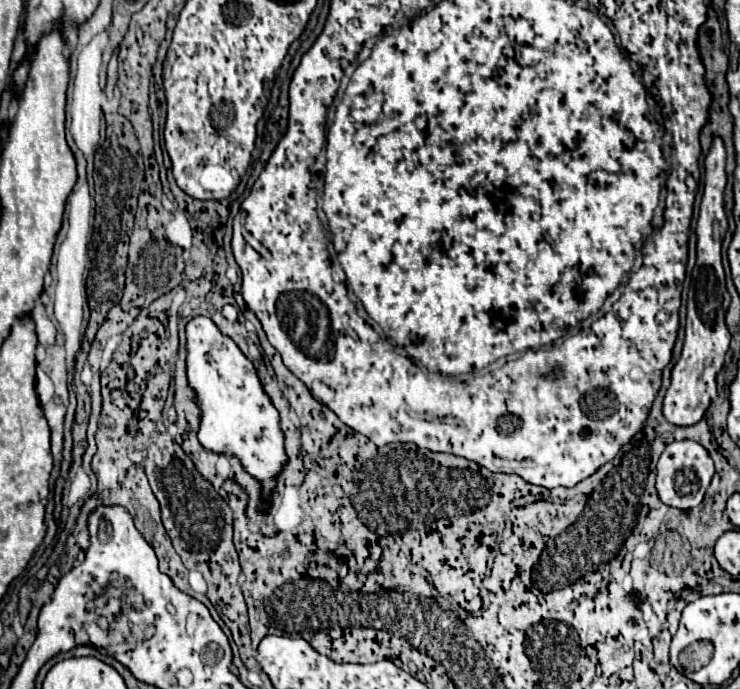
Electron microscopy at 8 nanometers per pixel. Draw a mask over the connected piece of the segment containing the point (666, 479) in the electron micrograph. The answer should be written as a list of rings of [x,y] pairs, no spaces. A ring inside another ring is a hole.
[[[674,441],[674,443],[670,443],[664,449],[664,453],[660,455],[656,469],[658,469],[658,481],[656,481],[658,497],[668,507],[676,507],[682,511],[698,507],[702,503],[702,499],[710,487],[710,481],[714,477],[712,457],[696,441]]]

